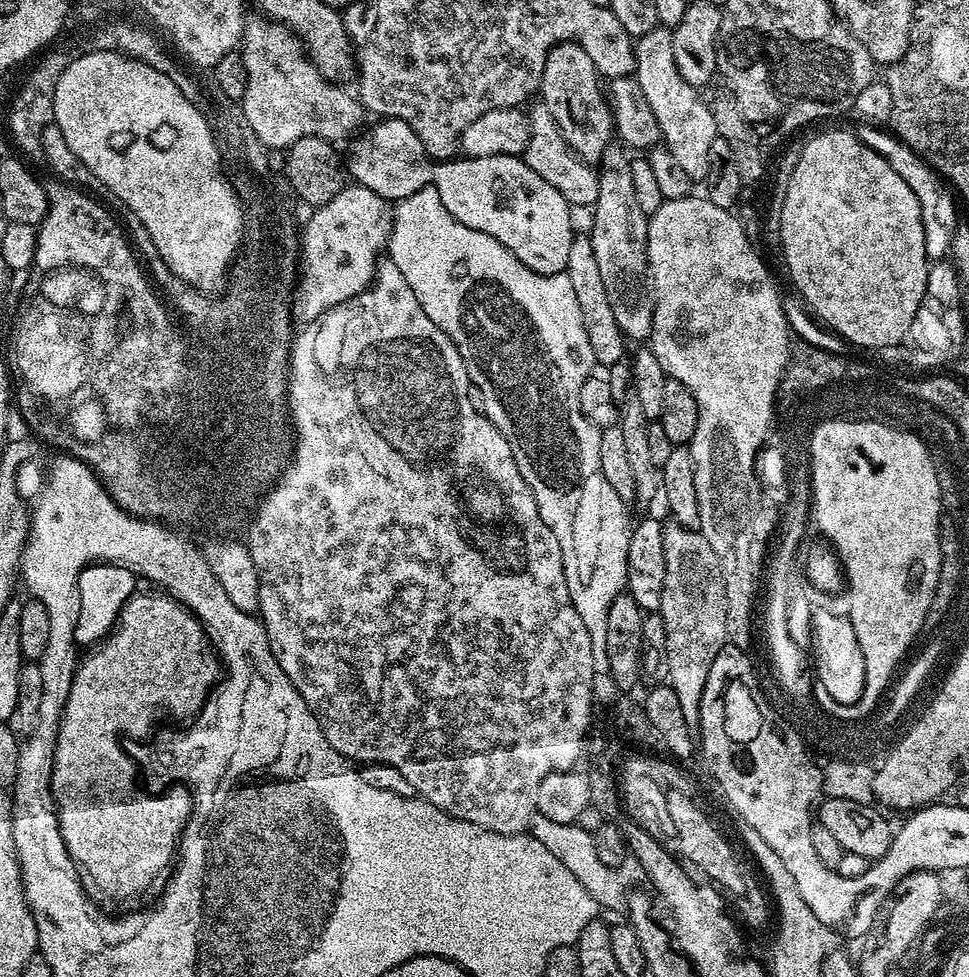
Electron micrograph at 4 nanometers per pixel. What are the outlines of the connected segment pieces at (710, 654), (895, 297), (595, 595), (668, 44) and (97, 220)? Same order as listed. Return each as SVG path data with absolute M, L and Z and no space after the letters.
M675 522L664 524L662 547L666 549L666 582L662 582L662 606L660 617L666 626L666 658L668 678L666 683L678 694L682 718L693 734L700 730L702 690L706 690L706 678L710 678L710 666L714 658L729 643L726 630L726 586L722 578L722 566L714 546L706 542L700 531L684 528Z
M855 131L824 132L816 136L796 157L794 172L789 178L786 187L785 201L782 204L781 222L781 249L784 254L784 264L788 267L788 276L792 284L804 295L804 300L837 332L849 340L849 345L857 343L881 344L892 343L905 329L910 330L914 316L918 313L920 304L926 297L927 276L930 259L926 252L926 234L923 230L923 214L920 209L919 198L907 182L903 181L898 173L891 168L890 162L880 156L872 148L868 148L857 136Z
M425 186L412 196L407 196L405 200L399 201L395 205L392 217L392 233L388 236L387 255L402 270L402 278L410 282L410 290L414 290L414 298L418 298L418 306L426 310L426 318L438 326L454 342L458 354L468 371L468 378L473 389L480 391L479 403L482 411L488 417L488 421L510 442L510 450L514 454L514 462L518 462L518 470L522 470L522 478L530 486L534 494L534 502L538 506L538 514L542 514L542 522L550 526L554 538L558 538L558 546L562 550L562 562L566 570L566 582L570 586L570 598L574 602L574 610L578 610L582 623L586 626L586 631L590 633L590 642L594 646L594 670L597 674L607 673L610 661L606 658L606 618L610 615L610 604L614 598L618 598L625 591L628 582L628 555L630 554L630 538L634 527L633 521L628 521L629 505L618 494L614 494L614 489L610 487L610 482L606 482L606 474L602 474L602 458L598 458L598 442L600 441L601 429L597 428L584 416L579 408L579 391L582 384L594 371L596 364L594 351L590 348L590 341L586 336L585 327L582 326L581 308L578 306L577 295L573 291L573 283L567 277L565 271L555 272L549 276L544 276L540 272L530 270L518 258L506 250L490 234L482 234L478 230L470 230L446 206L442 206L442 198L438 198L438 190L431 186Z
M657 26L650 34L639 37L636 45L635 78L638 86L642 86L642 94L646 94L646 102L650 102L650 110L654 110L654 118L660 127L660 138L663 147L674 154L674 162L682 166L694 182L704 182L708 178L708 159L710 146L716 139L714 118L710 114L706 100L701 93L682 74L678 74L678 66L674 66L674 46L672 45L672 28Z
M48 178L43 181L47 194L48 210L43 222L38 226L36 236L35 267L53 272L62 268L91 269L96 272L115 270L117 275L127 272L128 277L138 276L142 266L136 257L127 233L123 232L115 218L87 191L77 188L75 185L67 184L63 180Z

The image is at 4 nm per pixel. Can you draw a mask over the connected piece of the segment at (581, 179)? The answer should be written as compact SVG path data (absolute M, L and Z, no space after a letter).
M542 102L534 104L526 112L528 141L522 159L528 163L530 170L534 170L534 174L538 174L538 178L550 182L550 186L554 186L554 190L558 190L558 194L562 194L573 209L591 209L598 198L600 177L597 169L572 153L572 147L566 142L562 130L558 130L558 122L554 122L554 114L550 114Z

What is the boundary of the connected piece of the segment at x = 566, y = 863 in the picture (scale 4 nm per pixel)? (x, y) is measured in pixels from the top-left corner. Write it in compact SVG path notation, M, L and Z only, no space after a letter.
M539 814L533 815L530 825L530 835L534 837L536 843L541 844L558 858L558 862L582 882L584 889L594 898L597 909L608 912L623 913L628 906L629 893L624 892L624 880L620 877L621 873L617 869L605 866L598 859L598 853L594 847L594 838L591 831L586 827L580 828L579 823L567 824L566 822L554 822L550 818Z

